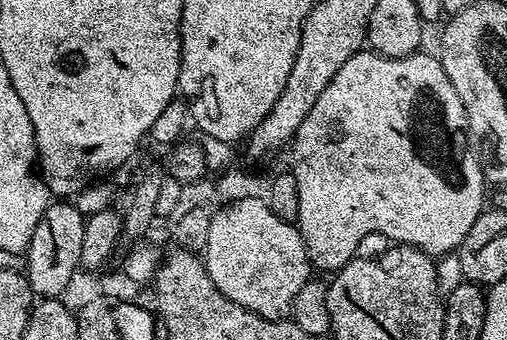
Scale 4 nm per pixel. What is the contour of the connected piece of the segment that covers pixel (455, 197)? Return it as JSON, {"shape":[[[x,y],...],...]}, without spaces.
{"shape":[[[373,50],[357,52],[340,70],[336,70],[336,78],[324,86],[324,94],[316,98],[316,106],[308,113],[308,118],[300,122],[300,130],[296,130],[292,141],[294,148],[294,164],[292,171],[296,174],[296,186],[300,189],[300,214],[296,227],[302,233],[306,253],[310,256],[311,265],[327,274],[333,274],[343,268],[349,260],[355,259],[358,247],[365,236],[375,232],[378,236],[387,236],[394,244],[407,244],[435,258],[457,250],[464,242],[464,234],[472,230],[472,222],[484,211],[482,199],[486,196],[487,181],[482,175],[483,161],[476,155],[468,135],[464,102],[460,102],[460,94],[456,94],[456,86],[452,86],[448,74],[444,74],[444,66],[437,55],[429,56],[426,50],[413,52],[402,60],[390,60]]]}

